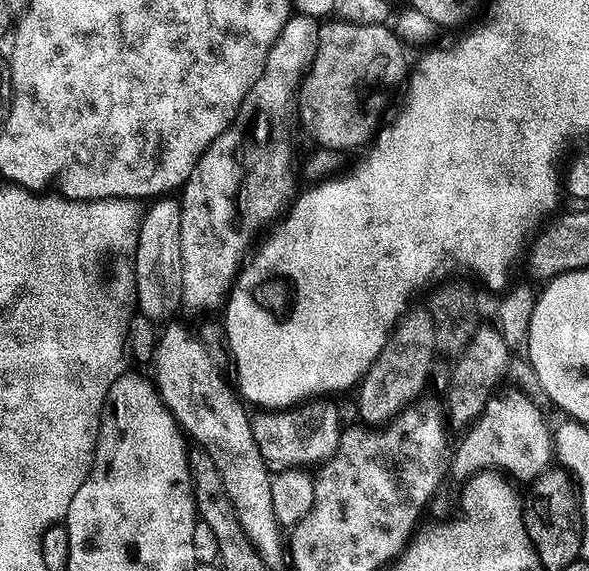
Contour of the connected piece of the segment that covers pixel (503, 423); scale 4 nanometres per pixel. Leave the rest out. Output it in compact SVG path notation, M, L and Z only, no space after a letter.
M502 387L495 391L481 415L461 434L462 442L458 449L456 445L450 458L451 478L469 479L487 471L501 471L515 482L534 483L551 468L556 457L552 425L546 422L541 407L522 390L525 388L516 388L520 389Z

